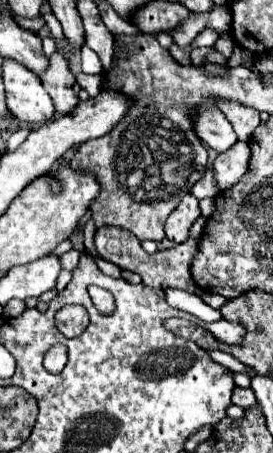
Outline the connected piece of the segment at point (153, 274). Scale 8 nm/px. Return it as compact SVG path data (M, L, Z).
M102 228L96 232L94 236L94 244L98 248L100 258L116 264L122 270L132 270L138 272L142 282L150 288L182 288L188 290L192 294L200 294L202 290L198 286L194 286L194 280L190 278L190 250L198 250L198 238L188 238L182 244L176 244L170 250L164 252L156 252L156 254L146 254L138 242L138 238L134 238L134 234L122 230L122 228Z

